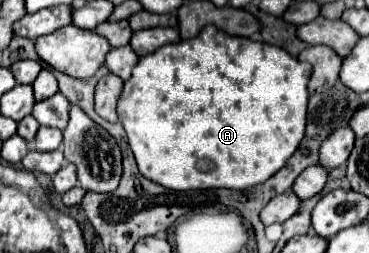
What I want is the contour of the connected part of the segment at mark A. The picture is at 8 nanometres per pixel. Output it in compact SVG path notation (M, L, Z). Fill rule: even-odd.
M208 25L200 31L198 37L194 39L182 39L178 43L168 43L164 47L160 47L158 51L154 51L152 55L144 55L140 57L138 65L132 71L132 77L124 83L122 95L118 99L118 117L126 129L128 135L128 145L136 157L138 169L140 173L158 183L164 185L166 189L174 189L174 191L190 191L190 189L218 189L218 187L226 187L226 189L248 189L254 185L264 183L266 179L270 179L278 169L284 167L284 163L292 157L292 153L298 149L302 137L304 137L304 129L306 129L306 109L308 109L308 79L312 73L312 65L298 61L296 57L292 57L288 51L284 51L282 47L276 45L268 45L262 41L252 41L248 37L236 37L236 35L228 35L224 31L220 31L214 25Z

